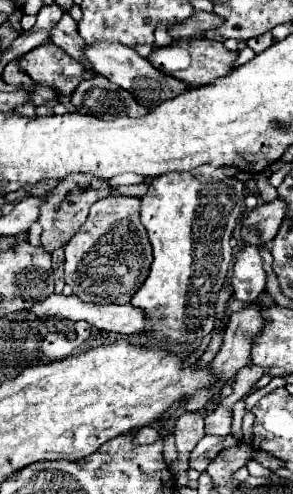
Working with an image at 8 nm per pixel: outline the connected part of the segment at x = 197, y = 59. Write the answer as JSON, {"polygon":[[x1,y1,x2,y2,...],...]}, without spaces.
{"polygon":[[188,38,188,40,180,40,176,44,190,50,192,62,186,70,164,68,162,60,158,58,158,48,154,48,152,54,148,56,150,64,154,64,154,68,158,68,190,86,210,84,232,72,232,62,236,60,236,52,226,50,222,46,222,42,214,42,214,40,206,40,206,38]]}

